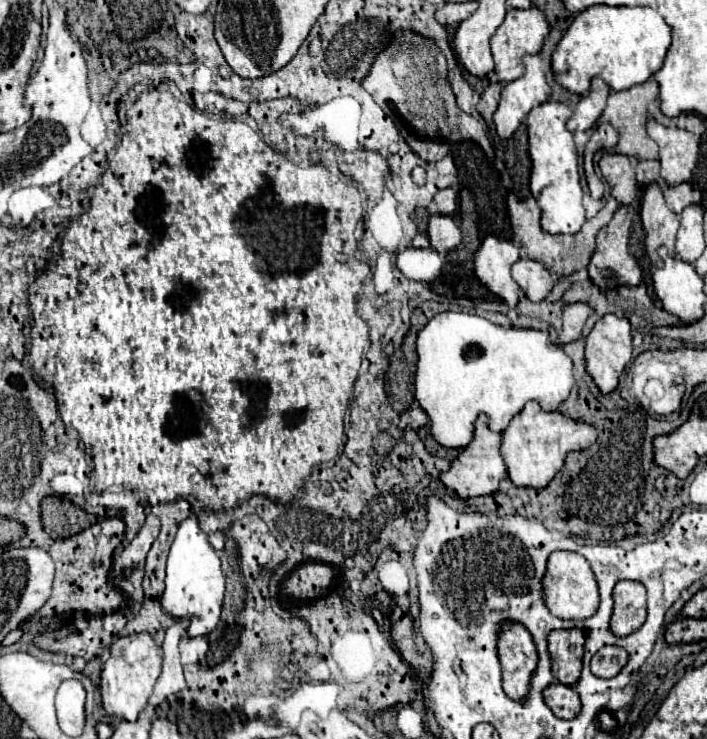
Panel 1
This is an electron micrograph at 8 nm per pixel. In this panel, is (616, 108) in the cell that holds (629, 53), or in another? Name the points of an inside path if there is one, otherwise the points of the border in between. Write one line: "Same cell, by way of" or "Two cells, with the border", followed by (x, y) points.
Two cells, with the border (612, 91), (627, 90), (627, 88), (630, 88), (631, 86), (636, 86), (637, 84), (642, 84), (643, 82), (649, 80), (649, 78), (653, 77)

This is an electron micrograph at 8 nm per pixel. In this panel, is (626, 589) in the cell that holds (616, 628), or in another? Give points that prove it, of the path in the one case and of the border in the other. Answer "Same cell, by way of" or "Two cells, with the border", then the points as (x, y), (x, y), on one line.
Same cell, by way of (622, 614)

